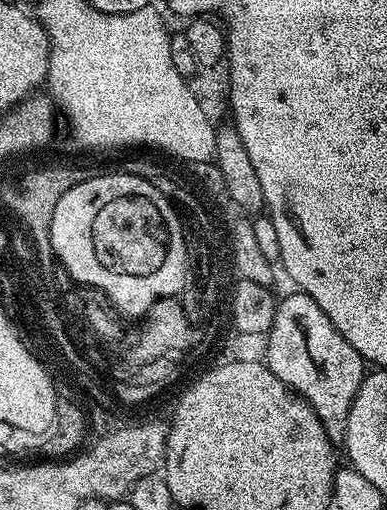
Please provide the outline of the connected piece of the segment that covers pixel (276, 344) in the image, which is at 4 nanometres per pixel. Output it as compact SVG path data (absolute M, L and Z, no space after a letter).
M291 291L284 301L282 298L276 304L275 318L265 341L267 368L311 406L333 443L342 442L347 435L353 399L365 376L363 356L329 323L329 315L325 315L309 295L298 291Z

